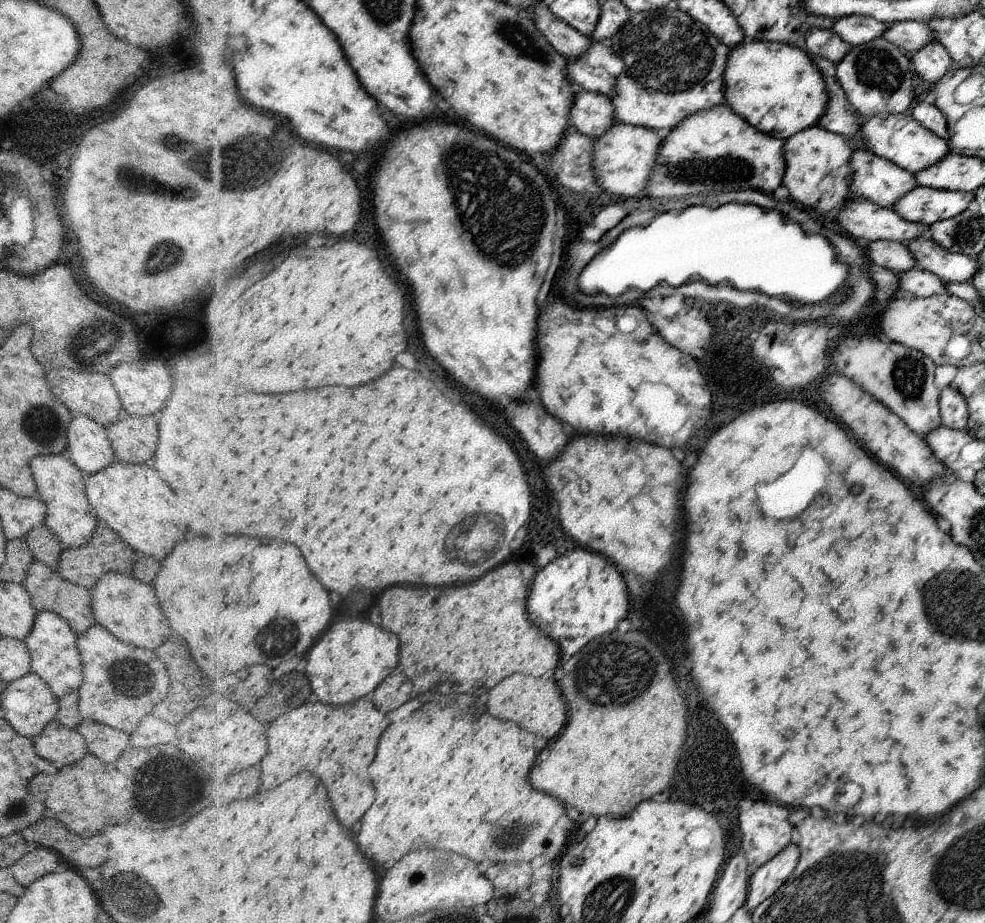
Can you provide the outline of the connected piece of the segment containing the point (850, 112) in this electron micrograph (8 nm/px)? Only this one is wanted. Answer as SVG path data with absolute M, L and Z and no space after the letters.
M805 47L807 55L819 66L825 78L829 92L829 106L820 126L835 134L842 134L856 144L856 149L864 149L861 134L861 116L850 105L844 90L835 78L835 66L824 56L811 54Z

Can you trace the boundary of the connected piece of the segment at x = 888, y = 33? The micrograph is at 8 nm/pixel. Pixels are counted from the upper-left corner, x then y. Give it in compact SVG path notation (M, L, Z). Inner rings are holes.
M921 21L891 23L887 26L882 37L910 56L913 56L937 38L933 30Z

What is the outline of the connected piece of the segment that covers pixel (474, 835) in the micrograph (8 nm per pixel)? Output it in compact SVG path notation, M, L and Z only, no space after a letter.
M422 692L417 695L411 702L404 707L398 708L396 711L388 714L391 717L390 728L386 730L382 736L382 744L379 746L377 758L372 766L372 776L376 782L378 800L372 806L372 810L366 814L364 818L364 830L360 834L360 846L364 848L364 852L368 852L368 858L376 866L383 864L392 864L394 867L401 862L406 856L412 852L421 849L441 849L459 853L461 856L479 863L482 860L490 860L492 862L530 862L534 858L548 858L556 860L556 856L560 857L560 850L566 848L566 832L558 826L558 820L563 814L569 812L567 806L556 798L549 796L541 791L536 791L528 782L528 772L536 760L536 750L534 750L534 742L536 736L527 730L522 729L518 724L511 721L504 721L498 717L492 717L487 710L486 697L466 695L463 693L453 693L446 695L436 692Z

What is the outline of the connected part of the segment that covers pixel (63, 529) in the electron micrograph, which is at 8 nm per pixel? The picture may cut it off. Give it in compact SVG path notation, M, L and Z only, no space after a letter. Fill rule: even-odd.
M64 452L36 456L30 462L30 469L36 482L36 496L45 503L47 509L43 524L50 528L67 548L85 546L97 526L97 515L85 494L87 475L80 471Z

